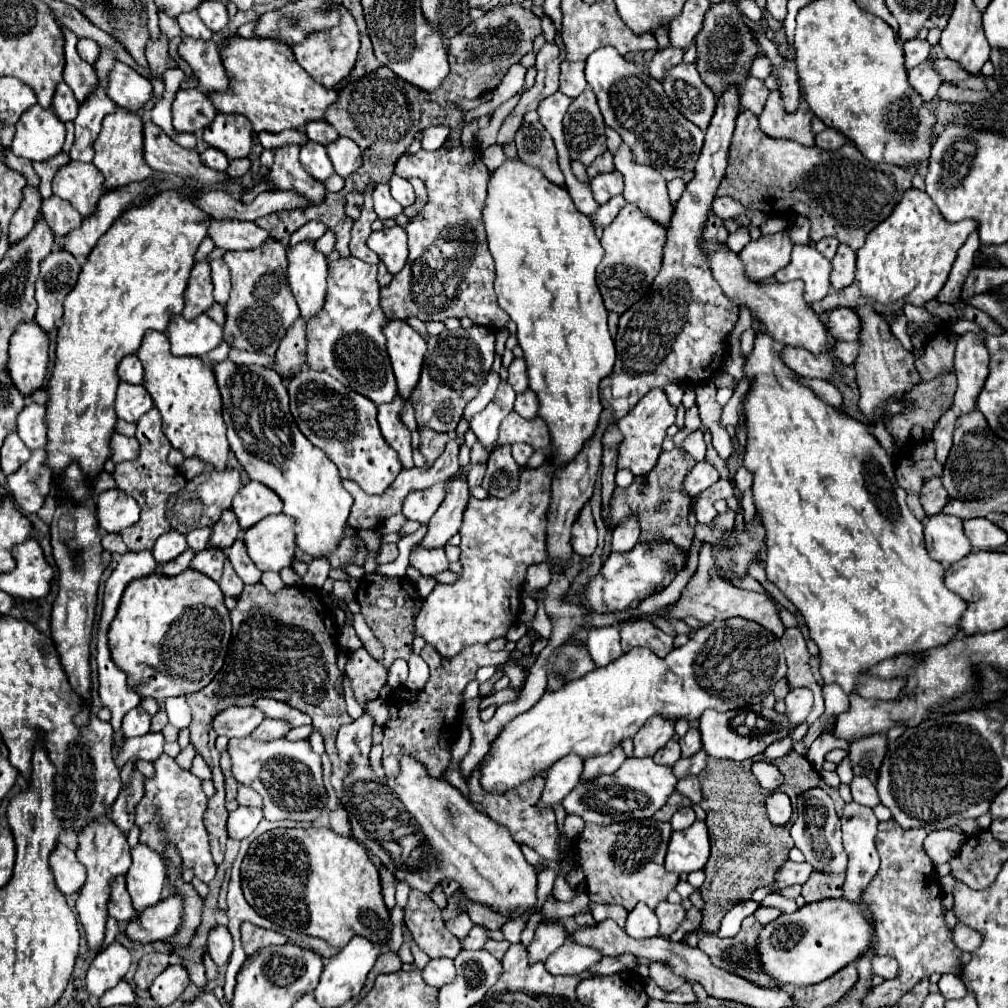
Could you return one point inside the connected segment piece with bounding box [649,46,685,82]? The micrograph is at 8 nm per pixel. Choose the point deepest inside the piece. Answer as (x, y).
(664, 59)

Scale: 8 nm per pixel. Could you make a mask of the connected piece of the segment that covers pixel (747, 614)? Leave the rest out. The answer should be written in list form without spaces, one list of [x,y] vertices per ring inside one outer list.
[[[703,544],[701,554],[699,554],[699,568],[697,568],[695,576],[693,576],[693,578],[689,580],[689,584],[685,586],[683,596],[681,596],[673,606],[667,608],[667,612],[671,612],[671,616],[675,616],[675,618],[693,616],[693,618],[697,618],[697,620],[703,622],[703,624],[709,624],[709,622],[713,622],[713,620],[727,620],[727,618],[733,618],[733,616],[741,616],[741,618],[747,618],[747,620],[755,620],[755,622],[761,624],[763,628],[771,630],[777,638],[783,636],[785,626],[783,626],[783,622],[781,622],[779,608],[775,606],[775,610],[773,610],[773,598],[771,598],[769,594],[757,594],[757,592],[741,590],[741,588],[729,584],[727,580],[717,578],[715,574],[711,576],[711,570],[713,570],[711,544]]]

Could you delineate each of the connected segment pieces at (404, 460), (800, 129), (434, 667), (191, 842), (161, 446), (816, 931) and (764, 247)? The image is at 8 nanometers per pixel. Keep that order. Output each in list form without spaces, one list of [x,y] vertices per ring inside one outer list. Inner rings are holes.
[[[397,394],[391,404],[379,406],[379,428],[385,438],[385,442],[399,454],[399,460],[403,468],[413,468],[413,458],[411,458],[411,432],[401,424],[399,412],[403,408],[403,398]]]
[[[773,90],[773,92],[769,92],[765,108],[759,116],[759,126],[761,126],[763,134],[767,134],[771,138],[787,138],[787,140],[795,140],[803,146],[813,146],[815,134],[811,132],[811,118],[813,118],[813,112],[811,112],[811,108],[807,108],[805,100],[801,100],[799,110],[795,114],[783,112],[779,92]]]
[[[425,644],[425,648],[421,650],[421,658],[429,664],[431,670],[425,688],[419,692],[411,690],[403,692],[403,688],[395,688],[387,698],[389,720],[383,726],[385,736],[383,736],[383,758],[381,758],[387,778],[397,776],[399,772],[397,760],[401,754],[419,758],[425,764],[425,768],[431,772],[431,776],[439,778],[445,774],[451,762],[451,738],[459,724],[457,720],[461,716],[461,704],[463,704],[461,698],[465,686],[471,680],[475,680],[475,674],[481,666],[501,666],[505,660],[509,660],[509,652],[505,649],[501,652],[491,652],[483,644],[473,644],[463,648],[463,652],[459,652],[453,658],[443,658],[431,644]]]
[[[167,754],[155,760],[155,776],[145,780],[145,796],[137,806],[135,824],[141,828],[139,842],[155,848],[155,852],[163,854],[165,844],[171,842],[183,856],[183,870],[191,868],[195,876],[203,882],[211,882],[215,878],[215,864],[211,860],[209,850],[209,836],[203,828],[203,814],[207,810],[207,796],[201,788],[201,780],[193,776],[189,770],[177,766],[173,758]]]
[[[155,408],[149,410],[149,412],[137,422],[137,434],[135,434],[135,438],[137,438],[139,444],[141,444],[139,458],[133,460],[133,462],[123,462],[123,464],[119,464],[117,470],[115,470],[115,474],[113,474],[113,478],[115,478],[115,482],[117,482],[117,488],[123,490],[125,494],[133,496],[133,498],[139,502],[139,506],[141,506],[141,520],[139,520],[135,526],[131,526],[131,528],[127,528],[127,530],[121,532],[123,542],[125,542],[127,548],[133,550],[133,552],[137,552],[137,550],[151,550],[153,544],[155,544],[155,540],[157,540],[161,534],[165,534],[165,532],[171,530],[171,526],[169,526],[169,522],[167,522],[167,516],[165,516],[167,500],[169,500],[171,494],[177,494],[179,490],[183,490],[183,484],[187,482],[177,468],[173,468],[173,466],[167,464],[167,454],[169,454],[169,450],[171,450],[171,444],[169,444],[169,440],[163,436],[161,416],[159,416],[159,412],[157,412]]]
[[[841,898],[805,904],[797,912],[781,914],[763,926],[757,936],[759,966],[779,988],[817,984],[857,960],[871,944],[871,936],[873,926],[863,918],[857,904],[847,904]]]
[[[787,232],[765,234],[757,242],[749,242],[739,252],[739,258],[745,264],[747,276],[755,282],[763,282],[789,264],[791,248],[793,244]]]

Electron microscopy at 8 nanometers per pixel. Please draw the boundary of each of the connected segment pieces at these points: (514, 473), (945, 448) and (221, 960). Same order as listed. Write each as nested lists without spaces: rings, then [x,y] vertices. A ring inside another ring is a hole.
[[[501,446],[491,452],[487,460],[487,472],[481,484],[489,496],[505,498],[519,486],[519,466],[511,456],[509,446]]]
[[[949,408],[941,420],[937,422],[935,430],[933,430],[933,442],[935,442],[935,448],[937,448],[937,462],[945,464],[945,458],[951,450],[951,440],[953,440],[953,430],[955,430],[955,420],[957,420],[957,414],[953,412],[953,408]]]
[[[215,926],[215,928],[209,932],[207,952],[209,952],[209,958],[211,958],[217,966],[227,964],[231,952],[233,952],[233,938],[231,938],[231,934],[229,934],[229,930],[227,930],[225,926]]]

